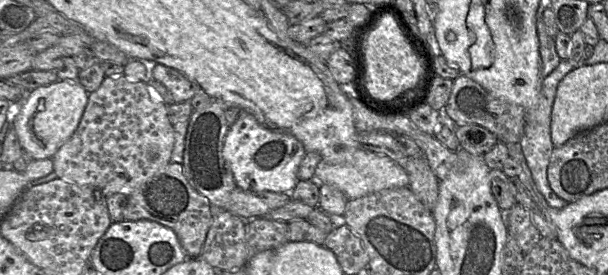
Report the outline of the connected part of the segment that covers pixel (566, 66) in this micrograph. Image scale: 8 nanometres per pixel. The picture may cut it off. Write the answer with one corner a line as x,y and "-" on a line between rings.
561,60
559,65
542,80
540,99
537,107
526,112
526,125
524,135
520,141
522,152
525,156
528,168
537,190
544,197
547,205
554,209
561,209
567,205
567,201
560,198
550,187
547,178
547,168
554,145
551,141
550,125
551,113
556,91
561,80
573,69
575,63
569,60

